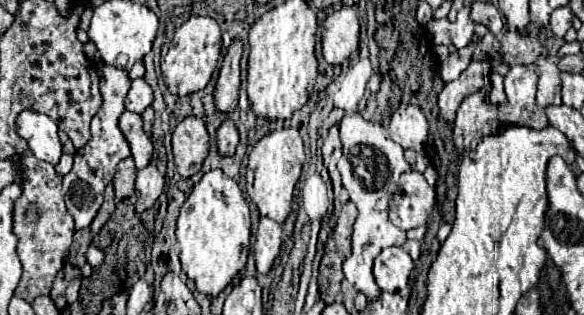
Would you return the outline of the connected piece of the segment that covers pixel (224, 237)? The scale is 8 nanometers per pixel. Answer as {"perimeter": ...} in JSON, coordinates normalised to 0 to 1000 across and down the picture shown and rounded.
{"perimeter":[[[377,533],[353,546],[308,660],[301,756],[308,775],[312,857],[336,902],[336,921],[360,940],[377,933],[421,844],[428,800],[428,660],[408,578]]]}

